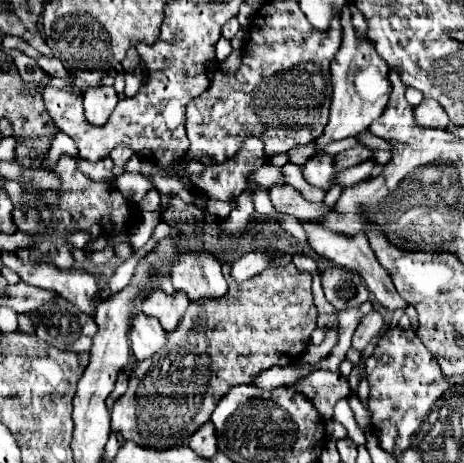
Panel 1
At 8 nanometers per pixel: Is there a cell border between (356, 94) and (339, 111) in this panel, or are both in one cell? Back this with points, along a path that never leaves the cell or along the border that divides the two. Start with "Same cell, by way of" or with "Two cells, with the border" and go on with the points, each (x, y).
Same cell, by way of (353, 108)

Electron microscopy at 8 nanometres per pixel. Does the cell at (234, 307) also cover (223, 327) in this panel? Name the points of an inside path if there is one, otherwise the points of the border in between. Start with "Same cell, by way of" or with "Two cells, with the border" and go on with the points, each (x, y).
Same cell, by way of (230, 319)

